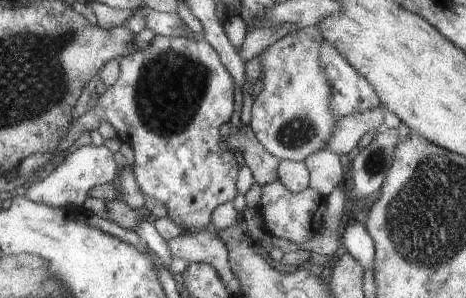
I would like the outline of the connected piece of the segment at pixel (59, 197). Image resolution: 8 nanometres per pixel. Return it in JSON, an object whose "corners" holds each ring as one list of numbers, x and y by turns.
{"corners":[[84,145,68,152,54,171,43,180,33,182,28,190,21,190,28,200,51,207,80,207,88,198,88,191,96,185,112,183,118,176,118,166,112,153,105,145]]}

